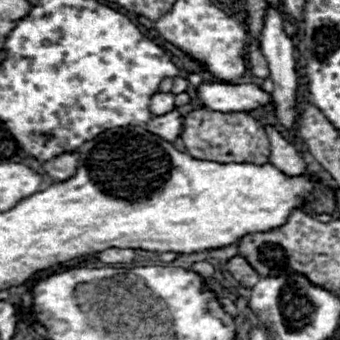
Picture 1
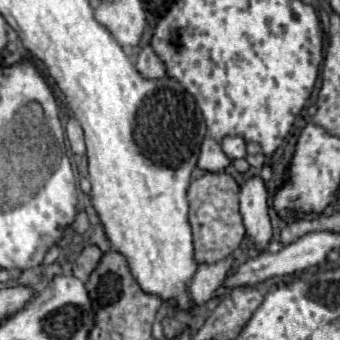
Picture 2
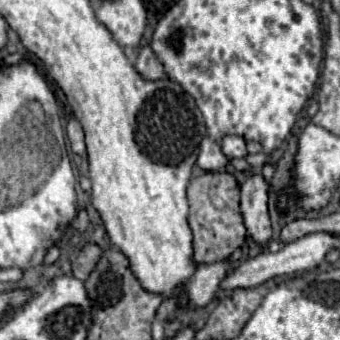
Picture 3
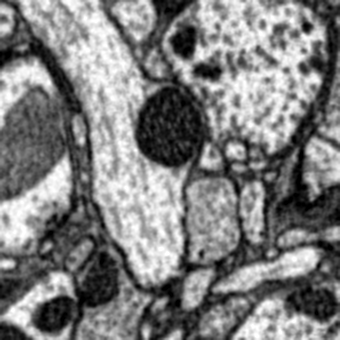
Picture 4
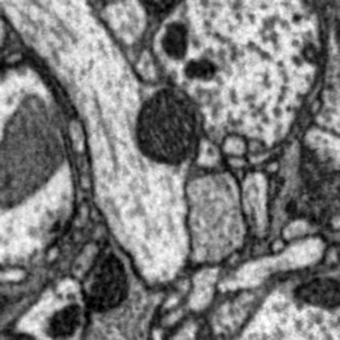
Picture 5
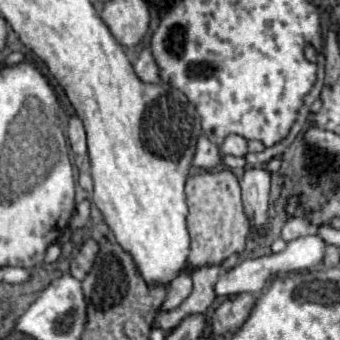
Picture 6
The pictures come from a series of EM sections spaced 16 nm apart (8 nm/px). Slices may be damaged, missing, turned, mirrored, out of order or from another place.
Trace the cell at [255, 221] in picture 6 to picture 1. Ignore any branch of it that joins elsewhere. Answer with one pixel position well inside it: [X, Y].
[217, 94]

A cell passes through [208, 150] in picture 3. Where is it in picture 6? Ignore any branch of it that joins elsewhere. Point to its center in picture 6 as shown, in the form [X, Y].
[207, 156]

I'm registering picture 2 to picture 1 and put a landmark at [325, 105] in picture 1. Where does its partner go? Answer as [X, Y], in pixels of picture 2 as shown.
[267, 307]

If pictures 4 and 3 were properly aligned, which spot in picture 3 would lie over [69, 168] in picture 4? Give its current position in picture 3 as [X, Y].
[69, 175]

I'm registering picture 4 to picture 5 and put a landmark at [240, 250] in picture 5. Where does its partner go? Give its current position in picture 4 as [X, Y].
[234, 255]

